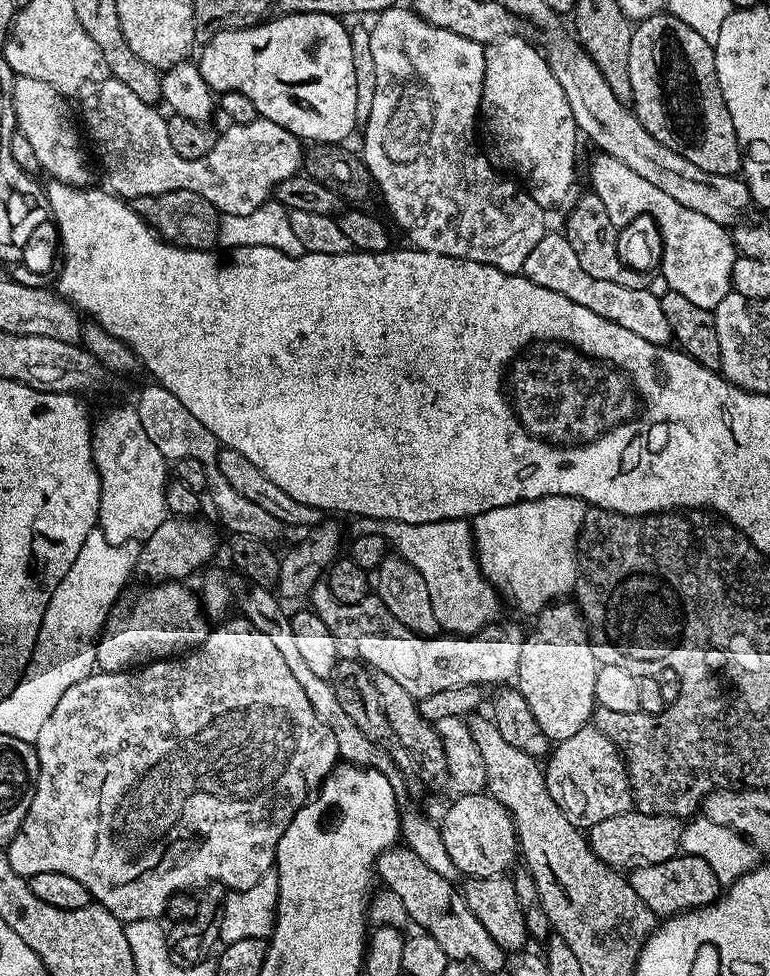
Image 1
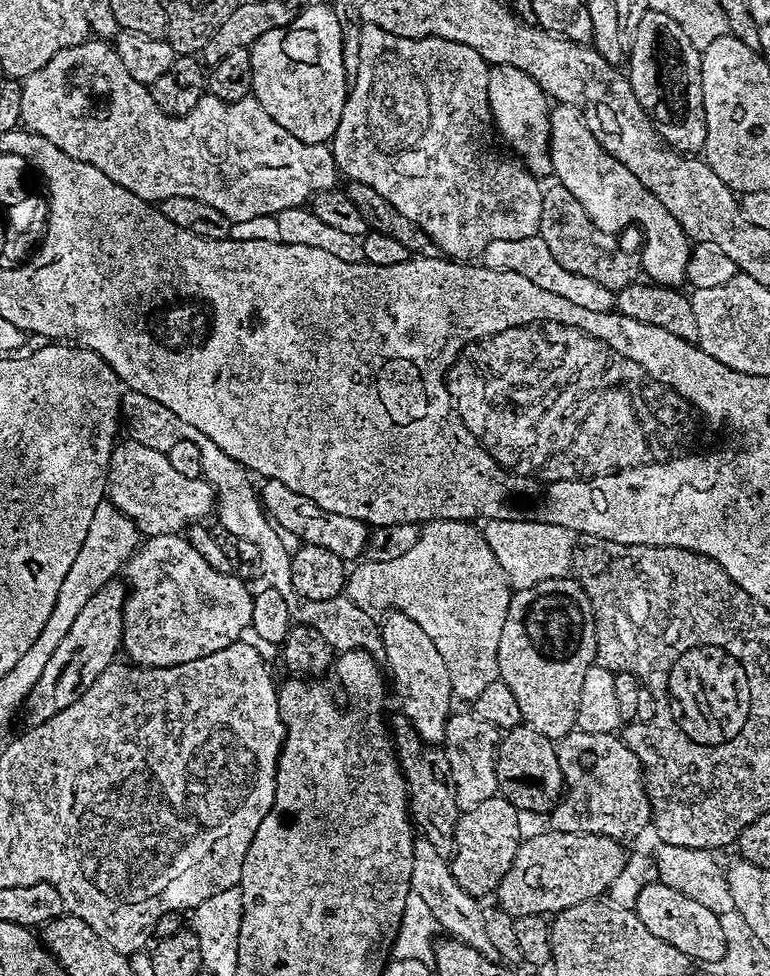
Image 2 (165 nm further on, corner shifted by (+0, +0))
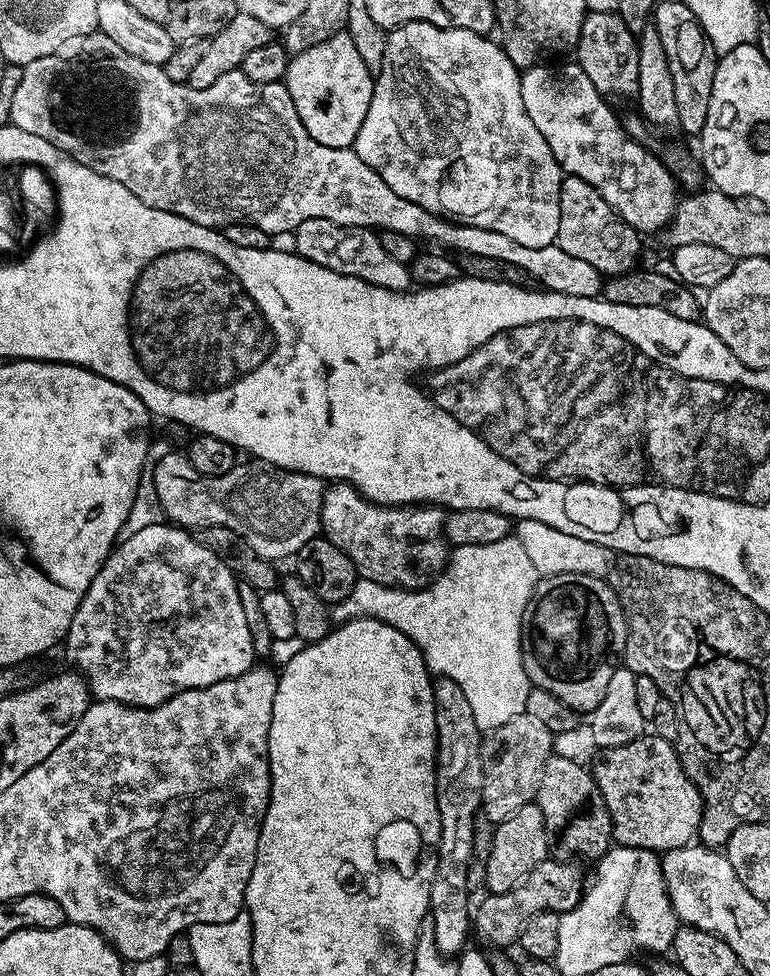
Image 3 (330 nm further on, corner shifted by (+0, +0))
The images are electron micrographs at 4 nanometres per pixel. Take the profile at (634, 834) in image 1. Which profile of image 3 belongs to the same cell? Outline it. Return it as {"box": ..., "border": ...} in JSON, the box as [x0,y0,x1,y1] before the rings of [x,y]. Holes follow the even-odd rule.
{"box":[471,858,586,950],"border":[[[545,858],[537,868],[531,869],[515,888],[509,892],[493,892],[485,895],[485,900],[474,908],[471,927],[474,936],[484,944],[493,944],[496,950],[508,950],[520,939],[524,925],[541,912],[563,914],[578,903],[586,887],[586,876],[580,873],[576,862],[565,862],[563,859]]]}

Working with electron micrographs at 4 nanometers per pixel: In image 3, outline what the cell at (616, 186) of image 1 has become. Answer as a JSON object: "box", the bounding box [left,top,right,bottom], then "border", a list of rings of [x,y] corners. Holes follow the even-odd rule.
{"box":[520,62,678,234],"border":[[[577,62],[562,64],[560,66],[546,66],[539,64],[525,69],[521,73],[520,89],[522,90],[522,102],[530,120],[538,127],[538,132],[546,138],[551,153],[559,162],[561,169],[567,174],[582,178],[598,190],[598,194],[609,203],[623,220],[636,231],[652,234],[671,220],[678,203],[678,186],[672,176],[672,172],[665,167],[663,159],[656,157],[639,141],[630,140],[628,133],[624,131],[619,117],[615,116],[607,105],[607,99],[601,95],[596,86],[582,70]]]}

